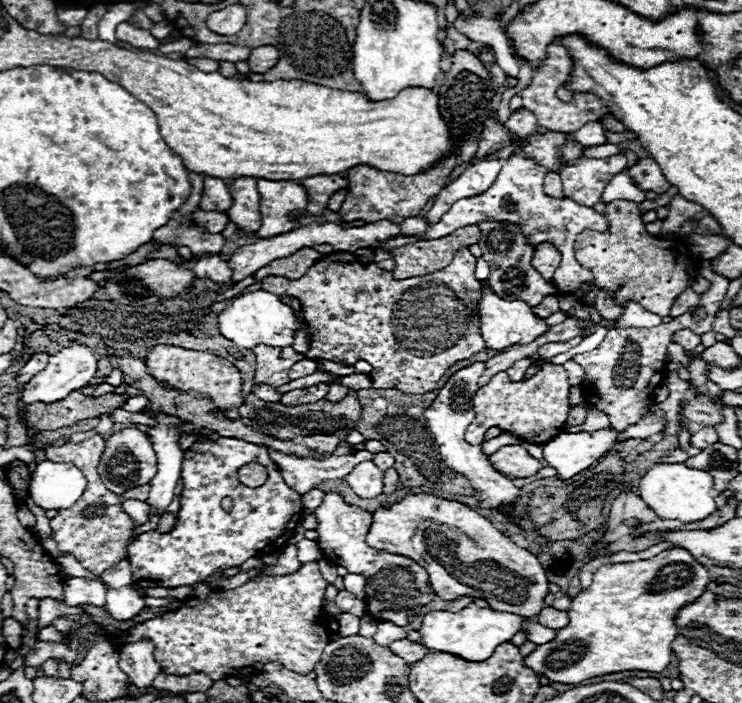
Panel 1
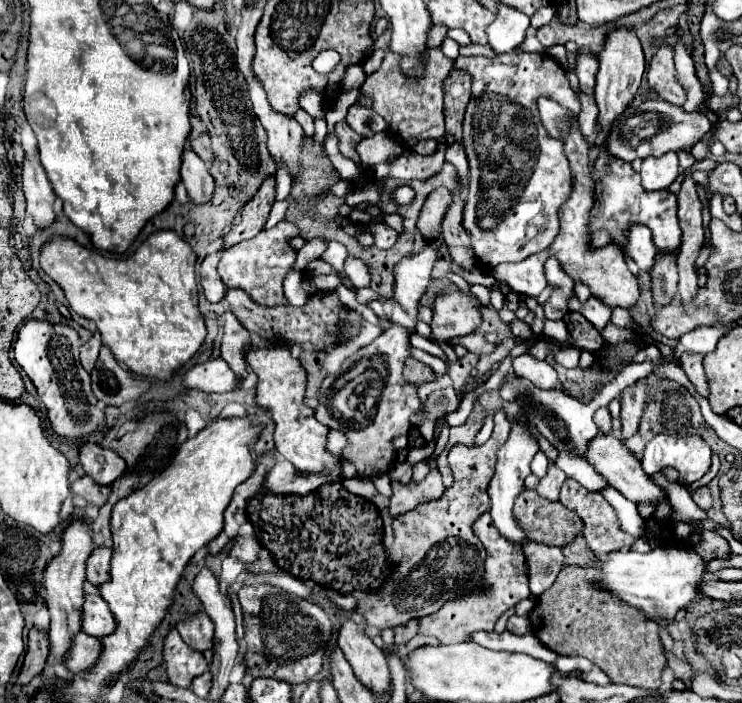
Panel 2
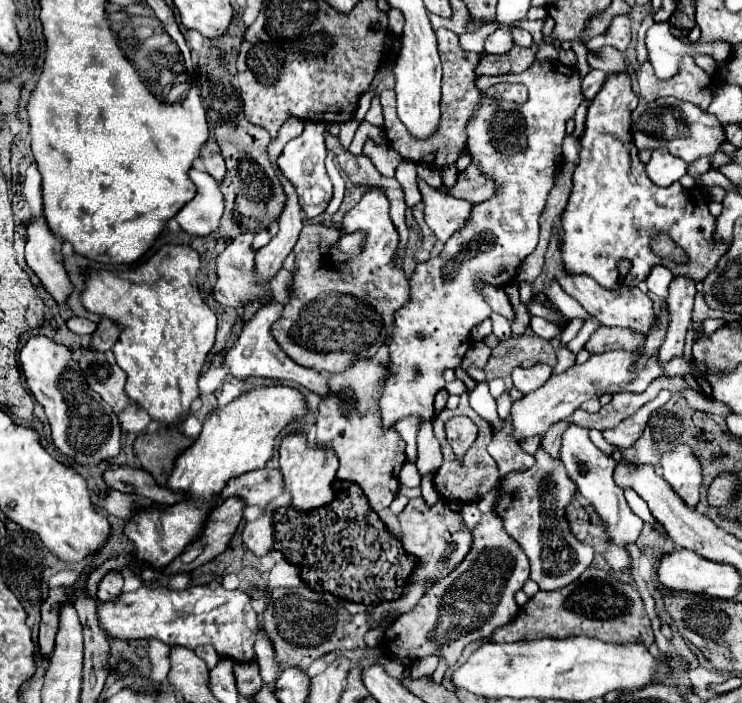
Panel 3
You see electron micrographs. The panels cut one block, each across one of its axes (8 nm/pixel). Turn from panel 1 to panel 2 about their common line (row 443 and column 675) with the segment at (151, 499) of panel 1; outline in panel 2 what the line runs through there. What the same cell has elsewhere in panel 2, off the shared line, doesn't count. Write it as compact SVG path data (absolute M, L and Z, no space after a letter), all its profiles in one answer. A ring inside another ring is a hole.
M666 152L664 156L648 156L642 160L642 186L644 190L666 190L680 174L678 154Z

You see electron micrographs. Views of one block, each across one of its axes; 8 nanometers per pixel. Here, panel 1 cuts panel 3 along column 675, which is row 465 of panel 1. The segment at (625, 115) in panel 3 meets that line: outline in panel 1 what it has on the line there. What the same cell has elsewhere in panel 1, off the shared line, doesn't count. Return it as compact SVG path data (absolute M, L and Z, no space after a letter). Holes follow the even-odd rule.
M208 432L206 440L194 442L184 456L184 470L182 470L182 498L180 498L180 512L176 516L176 534L160 536L157 530L150 530L138 535L128 547L128 562L132 566L132 578L140 588L176 588L176 586L190 586L194 582L204 582L218 570L228 570L242 566L252 556L262 554L280 554L288 540L294 534L296 526L302 516L302 496L286 486L282 480L276 464L270 460L268 450L264 446L256 446L236 438L224 438L220 434ZM256 462L268 470L268 480L258 488L248 488L240 484L236 470L242 464ZM222 498L232 498L234 506L226 512L220 502Z

